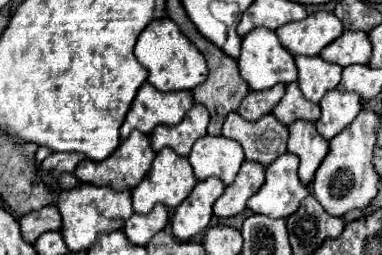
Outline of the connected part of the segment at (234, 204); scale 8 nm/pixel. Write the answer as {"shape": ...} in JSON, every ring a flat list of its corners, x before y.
{"shape":[[244,161,236,181,226,187,222,197,214,203,214,215,218,217,232,217,246,209,246,201,254,195,264,183,264,165]]}

